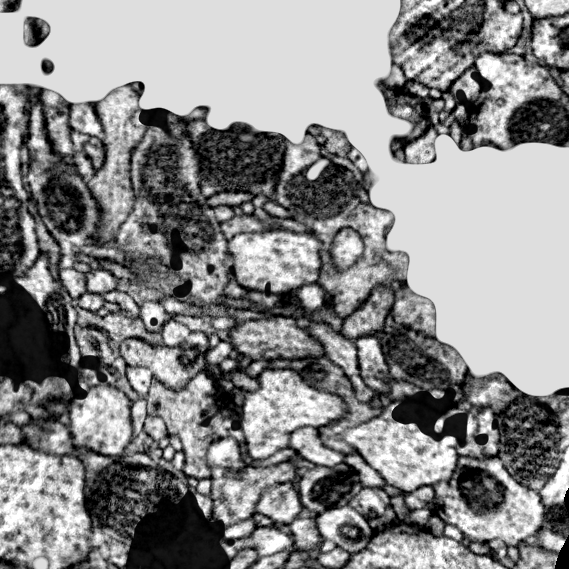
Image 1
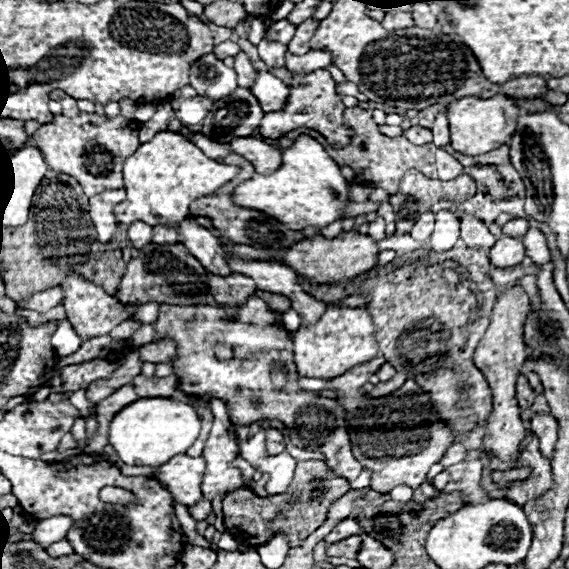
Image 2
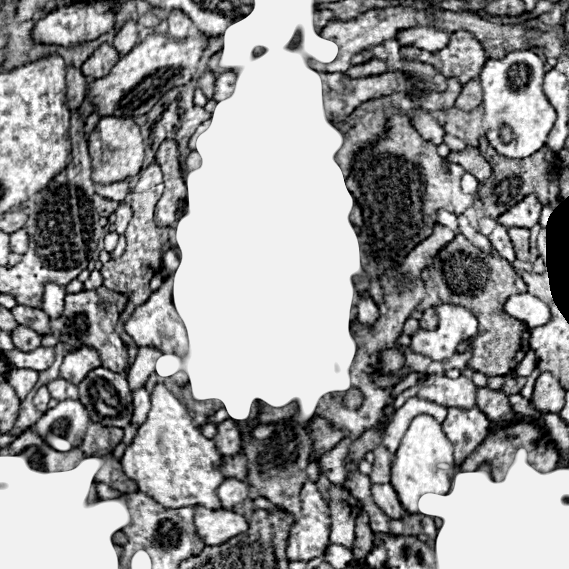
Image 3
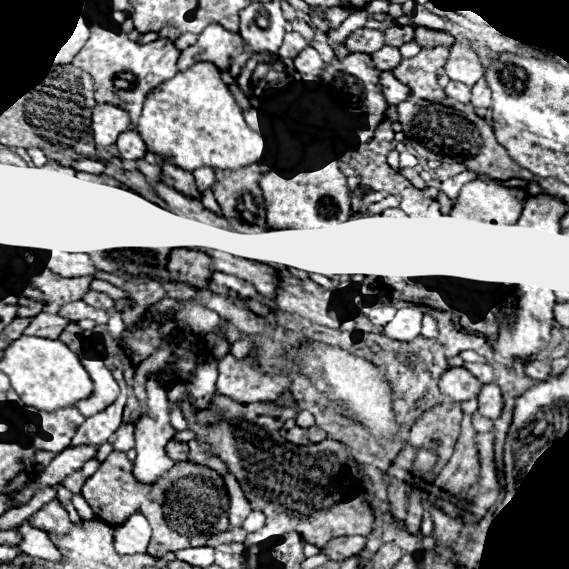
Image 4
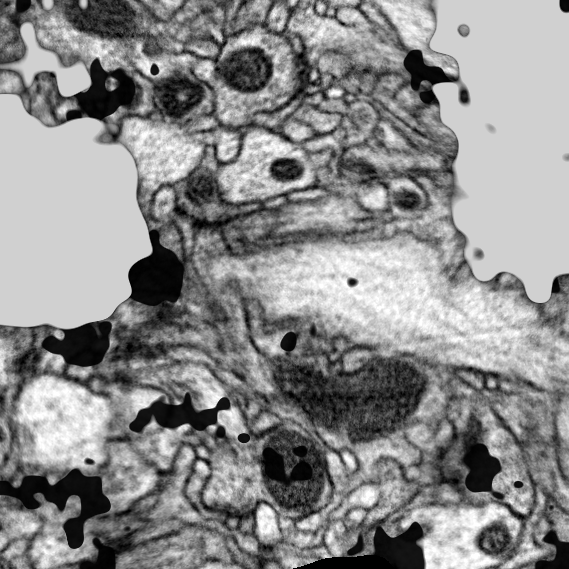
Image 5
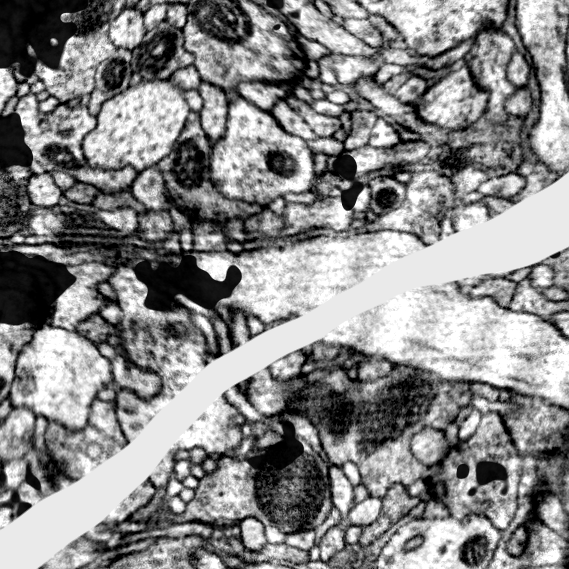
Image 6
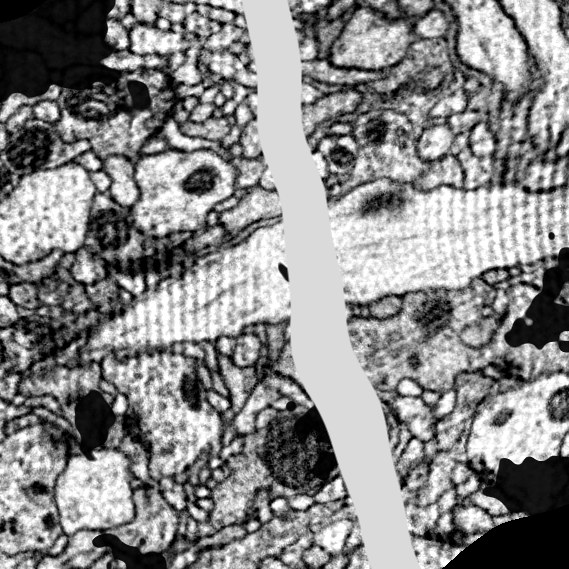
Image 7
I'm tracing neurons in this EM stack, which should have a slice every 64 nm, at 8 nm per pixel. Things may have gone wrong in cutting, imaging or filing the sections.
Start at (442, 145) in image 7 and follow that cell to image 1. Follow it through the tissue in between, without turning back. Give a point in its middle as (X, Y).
(99, 280)

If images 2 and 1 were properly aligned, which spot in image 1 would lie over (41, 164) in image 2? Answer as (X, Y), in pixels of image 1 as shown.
(540, 500)

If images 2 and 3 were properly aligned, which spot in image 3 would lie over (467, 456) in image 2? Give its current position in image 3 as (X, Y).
(435, 122)

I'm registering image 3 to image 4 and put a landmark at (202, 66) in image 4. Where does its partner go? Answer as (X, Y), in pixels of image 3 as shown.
(125, 467)

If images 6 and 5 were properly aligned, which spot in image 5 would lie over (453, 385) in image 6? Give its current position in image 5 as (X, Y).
(438, 375)

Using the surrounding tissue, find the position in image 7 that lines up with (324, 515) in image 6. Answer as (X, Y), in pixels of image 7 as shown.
(395, 439)

